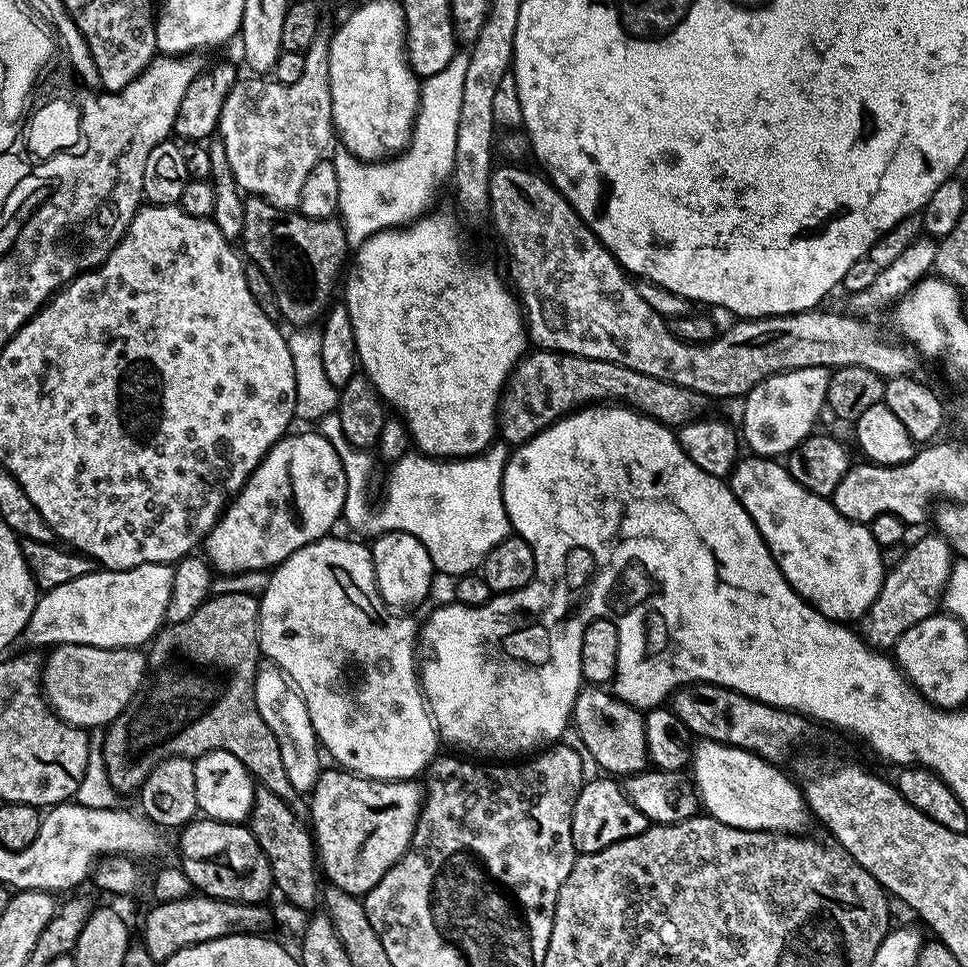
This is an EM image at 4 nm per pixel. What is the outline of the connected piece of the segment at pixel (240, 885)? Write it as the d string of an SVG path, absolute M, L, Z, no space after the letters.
M197 818L192 823L185 824L179 836L178 864L197 893L213 896L216 900L232 900L235 904L258 904L267 901L268 891L271 893L274 888L272 871L251 827Z

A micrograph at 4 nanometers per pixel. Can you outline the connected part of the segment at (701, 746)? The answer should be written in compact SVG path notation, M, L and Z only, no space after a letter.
M701 739L692 750L690 779L699 807L718 822L726 822L726 826L759 832L803 833L810 821L804 794L795 779L776 768L779 767L773 761L763 760L753 752Z

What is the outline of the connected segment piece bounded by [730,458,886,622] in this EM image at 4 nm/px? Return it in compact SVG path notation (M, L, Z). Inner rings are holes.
M776 458L741 459L732 470L730 487L738 502L758 526L768 549L790 586L802 599L814 605L826 618L837 622L859 621L880 597L886 569L882 549L872 537L871 527L838 514L827 496L806 490L788 473L787 467Z

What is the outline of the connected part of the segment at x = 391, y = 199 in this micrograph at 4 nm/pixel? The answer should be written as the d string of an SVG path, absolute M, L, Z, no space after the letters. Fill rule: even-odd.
M458 50L445 70L427 76L421 83L419 113L416 116L411 142L407 148L387 162L360 161L342 146L337 147L331 161L338 174L339 217L347 234L349 247L360 247L376 233L388 228L404 227L433 209L433 202L442 186L450 179L453 172L453 156L457 150L458 117L462 110L463 81L467 67L470 66L469 51Z

